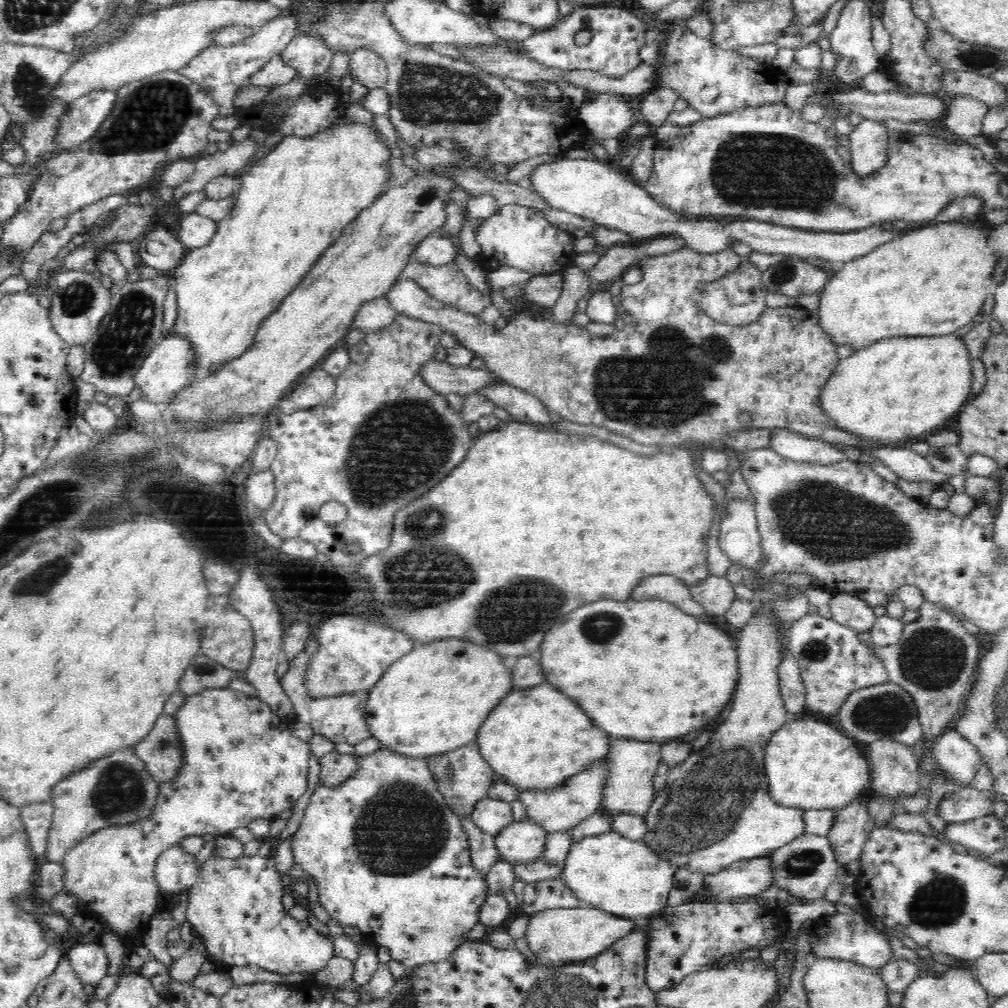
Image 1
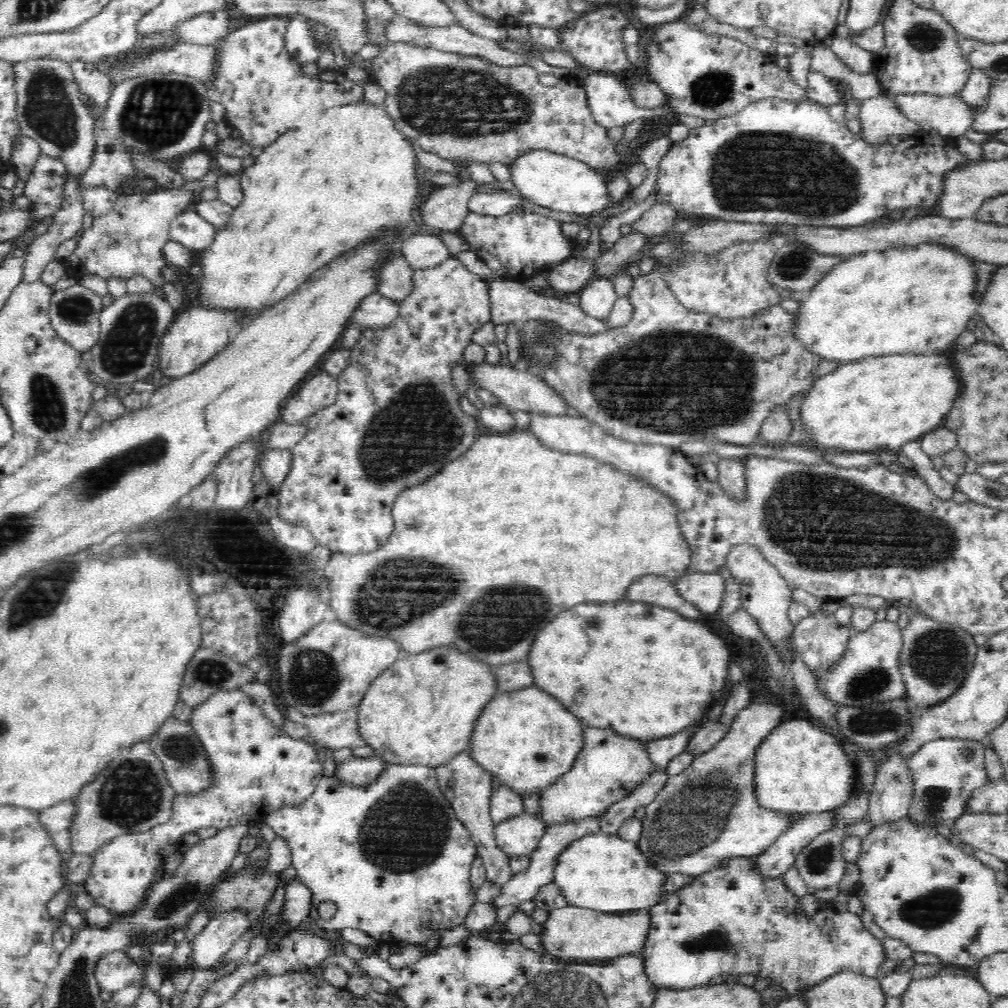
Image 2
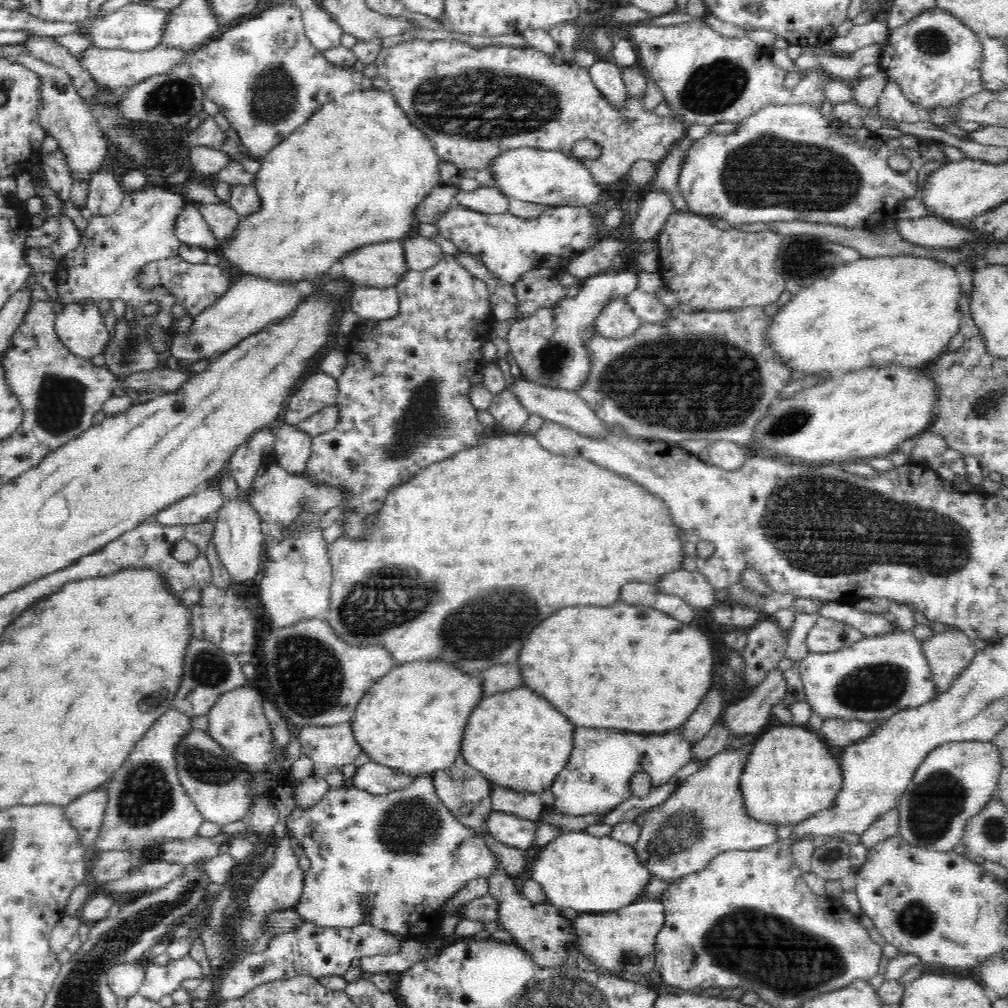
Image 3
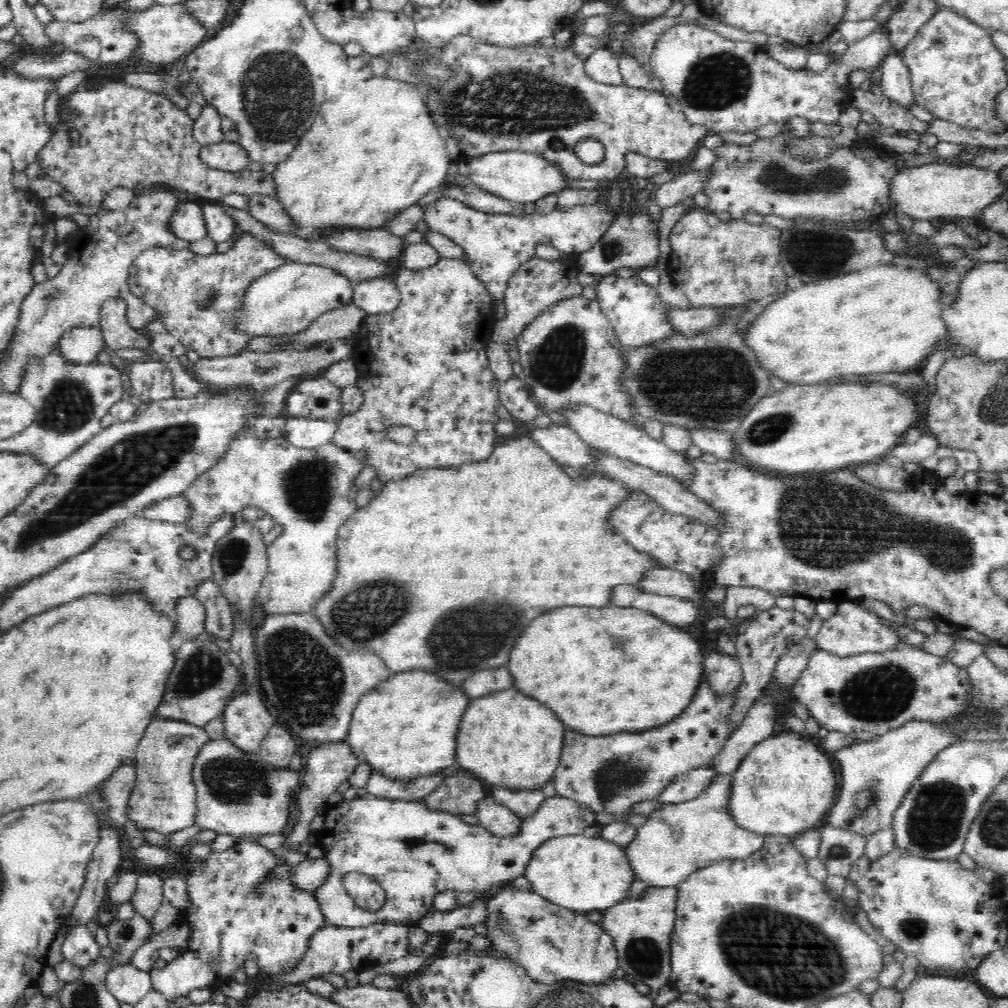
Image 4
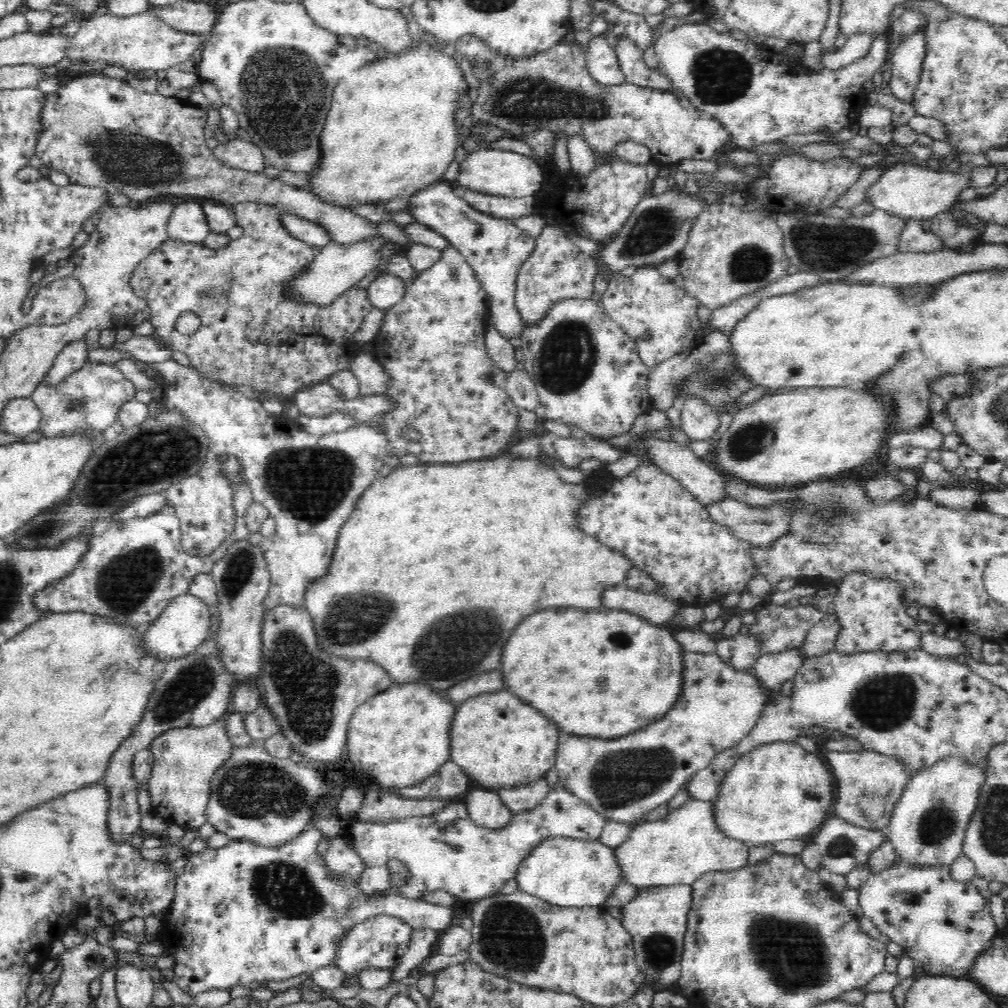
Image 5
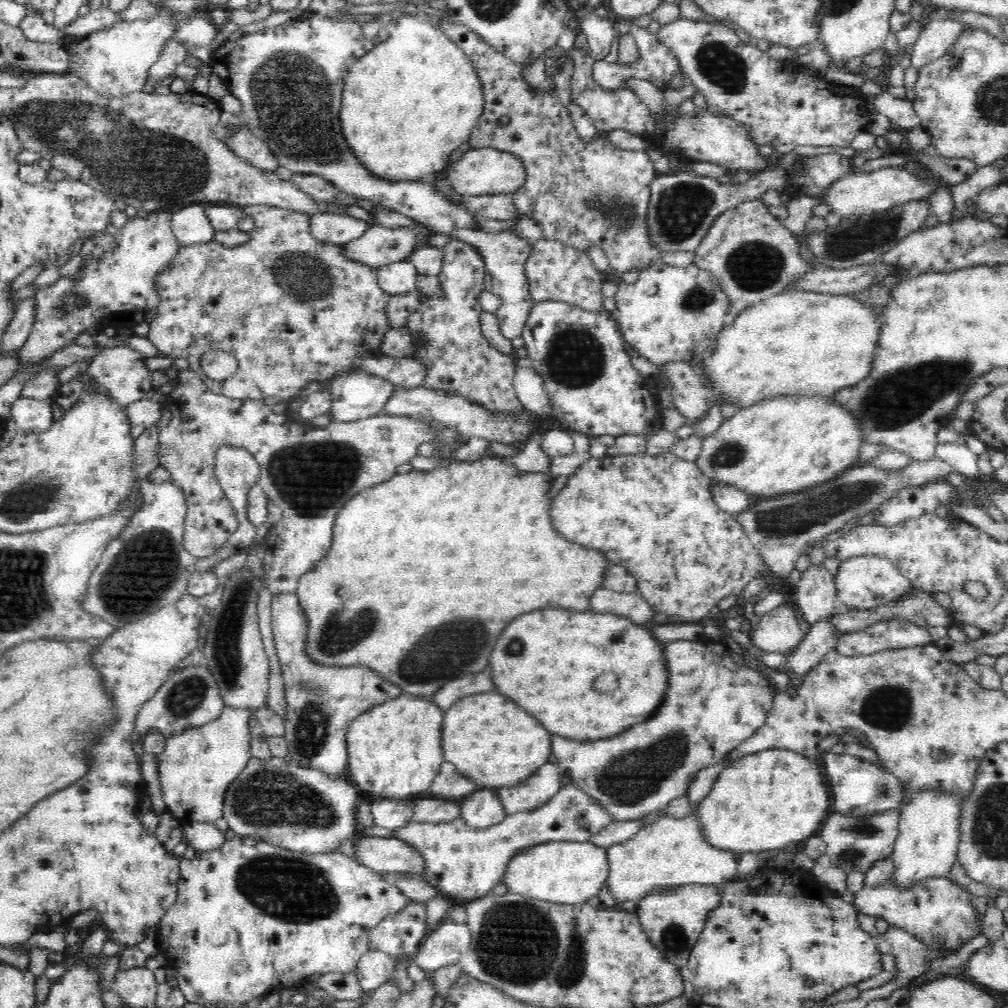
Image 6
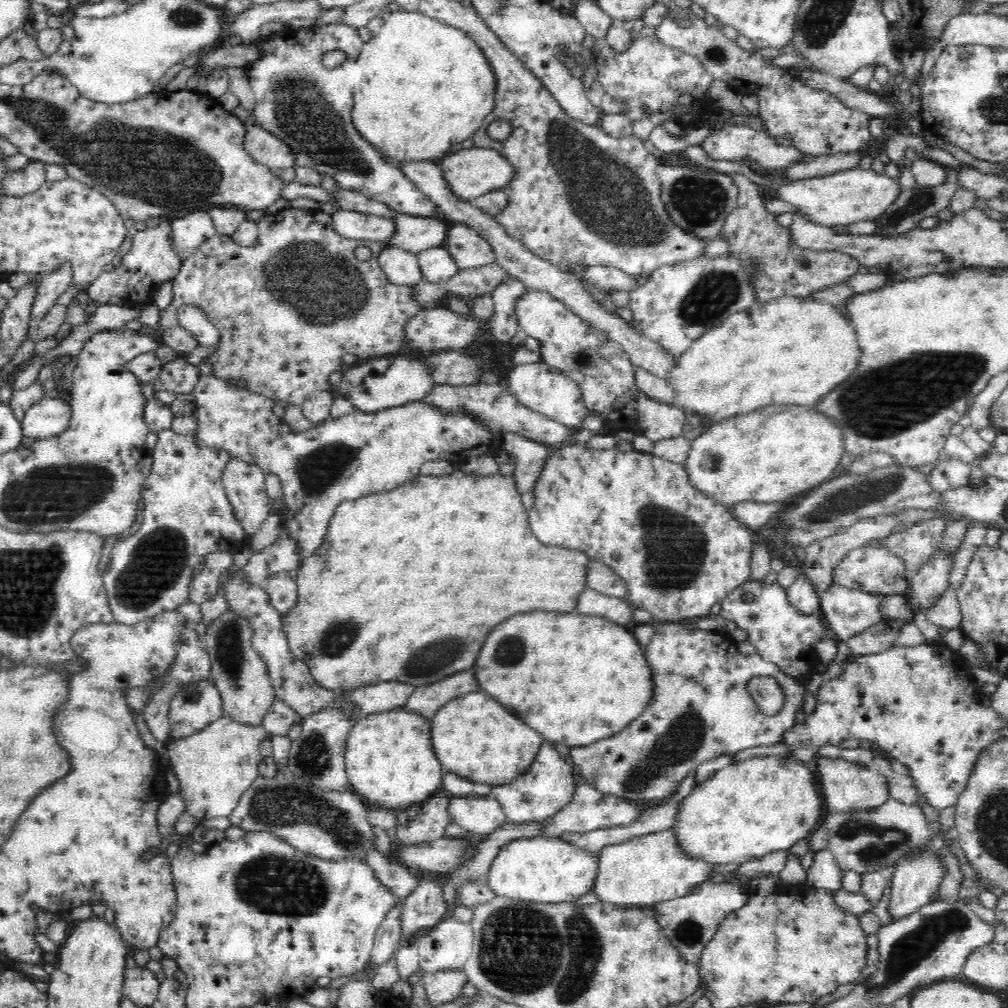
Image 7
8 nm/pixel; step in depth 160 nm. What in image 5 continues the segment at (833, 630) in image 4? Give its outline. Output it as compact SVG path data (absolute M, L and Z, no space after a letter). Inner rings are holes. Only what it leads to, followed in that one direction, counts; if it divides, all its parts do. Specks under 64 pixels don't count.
M850 574L838 586L834 603L839 628L833 650L844 654L861 652L908 652L921 649L918 620L910 618L901 605L901 588L893 582L873 580L861 574Z

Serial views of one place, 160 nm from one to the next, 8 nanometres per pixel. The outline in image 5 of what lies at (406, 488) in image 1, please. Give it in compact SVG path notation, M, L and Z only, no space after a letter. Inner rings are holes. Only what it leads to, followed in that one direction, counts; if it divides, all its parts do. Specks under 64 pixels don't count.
M452 246L441 252L441 258L433 266L430 266L424 272L417 272L412 280L405 283L405 294L402 301L392 309L386 311L384 318L381 318L380 326L372 340L372 355L375 361L384 369L387 378L387 389L384 389L383 398L391 404L389 409L376 414L372 420L364 423L375 423L388 437L391 444L391 456L400 458L405 454L414 454L419 462L424 465L440 464L460 464L460 462L470 462L474 460L492 459L503 452L510 444L512 434L518 431L518 412L512 401L509 400L505 393L505 380L507 374L502 369L496 367L493 360L489 357L485 347L485 330L489 326L488 318L488 299L485 290L482 288L480 281L475 277L474 272L468 265L462 254ZM412 428L420 434L417 442L412 442L406 437L406 429Z

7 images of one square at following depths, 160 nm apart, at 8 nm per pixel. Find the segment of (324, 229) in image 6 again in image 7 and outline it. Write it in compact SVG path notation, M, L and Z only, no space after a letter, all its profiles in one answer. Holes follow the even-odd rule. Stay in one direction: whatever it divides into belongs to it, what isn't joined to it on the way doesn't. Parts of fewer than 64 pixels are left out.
M342 208L329 215L332 231L340 238L352 241L388 242L388 238L394 234L394 223L394 218L382 218Z

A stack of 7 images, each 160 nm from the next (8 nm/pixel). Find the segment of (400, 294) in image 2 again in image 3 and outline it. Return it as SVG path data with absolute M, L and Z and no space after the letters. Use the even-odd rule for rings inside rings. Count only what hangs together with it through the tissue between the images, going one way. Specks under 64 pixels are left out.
M400 241L369 245L342 258L344 278L356 286L396 289L409 269Z

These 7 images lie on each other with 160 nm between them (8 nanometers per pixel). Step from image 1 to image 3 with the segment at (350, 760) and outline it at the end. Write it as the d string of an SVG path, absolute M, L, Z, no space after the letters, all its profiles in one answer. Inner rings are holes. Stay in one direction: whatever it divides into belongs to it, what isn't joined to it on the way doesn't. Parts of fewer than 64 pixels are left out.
M370 760L356 768L352 780L354 780L356 789L379 795L406 788L414 780L414 777L404 774L396 768L390 768Z

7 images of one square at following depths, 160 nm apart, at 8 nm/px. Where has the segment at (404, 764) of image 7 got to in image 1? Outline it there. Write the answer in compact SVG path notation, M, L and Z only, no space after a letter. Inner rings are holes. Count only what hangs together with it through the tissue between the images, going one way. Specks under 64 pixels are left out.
M445 638L416 645L388 668L368 694L365 716L372 737L380 741L382 748L420 758L446 754L477 741L476 734L488 714L515 688L510 663L508 660L504 662L504 658L488 646L460 638Z

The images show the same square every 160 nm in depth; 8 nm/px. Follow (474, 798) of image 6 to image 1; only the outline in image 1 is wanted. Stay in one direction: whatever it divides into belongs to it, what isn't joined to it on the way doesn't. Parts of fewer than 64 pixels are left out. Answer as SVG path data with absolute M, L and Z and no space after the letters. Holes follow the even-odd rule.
M531 820L513 821L495 836L501 860L512 866L530 864L545 856L548 833Z

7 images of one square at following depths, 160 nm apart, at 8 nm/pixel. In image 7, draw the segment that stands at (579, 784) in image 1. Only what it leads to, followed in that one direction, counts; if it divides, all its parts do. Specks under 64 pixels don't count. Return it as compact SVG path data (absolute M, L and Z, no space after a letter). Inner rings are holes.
M680 622L654 623L654 634L646 648L652 669L654 698L648 709L624 728L620 734L588 746L570 746L568 760L579 769L582 781L602 794L617 796L629 804L658 804L678 791L681 782L700 764L718 756L735 755L739 751L758 746L774 746L782 742L782 734L794 724L803 708L808 692L805 683L786 676L778 666L760 656L741 655L736 642L718 632L703 630ZM758 675L773 677L785 695L782 710L774 716L760 712L753 698L747 694L747 684Z

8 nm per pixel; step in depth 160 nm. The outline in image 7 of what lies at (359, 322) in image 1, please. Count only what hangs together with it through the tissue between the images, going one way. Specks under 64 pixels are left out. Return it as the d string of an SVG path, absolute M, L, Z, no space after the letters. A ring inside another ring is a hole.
M382 248L379 266L388 282L398 286L414 286L423 280L417 255L400 249Z

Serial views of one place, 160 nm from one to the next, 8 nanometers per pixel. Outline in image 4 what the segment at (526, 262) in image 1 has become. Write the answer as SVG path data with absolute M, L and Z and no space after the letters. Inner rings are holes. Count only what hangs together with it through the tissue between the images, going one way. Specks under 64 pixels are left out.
M440 198L425 206L424 219L430 231L458 244L465 251L465 261L472 273L483 283L494 301L503 300L516 270L536 258L538 244L553 246L566 255L576 255L591 250L604 234L608 233L616 216L614 210L603 203L581 204L565 209L554 209L548 214L526 213L520 215L488 214L474 210L459 200Z

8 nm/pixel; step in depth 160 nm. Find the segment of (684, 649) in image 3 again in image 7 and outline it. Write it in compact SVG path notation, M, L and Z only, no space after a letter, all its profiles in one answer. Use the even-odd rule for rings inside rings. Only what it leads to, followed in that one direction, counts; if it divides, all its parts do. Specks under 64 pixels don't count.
M534 610L508 618L488 636L474 674L479 686L510 706L528 726L540 730L552 744L562 743L568 747L588 746L614 736L640 718L654 698L652 669L646 650L634 633L610 619L578 612L560 614L560 611Z

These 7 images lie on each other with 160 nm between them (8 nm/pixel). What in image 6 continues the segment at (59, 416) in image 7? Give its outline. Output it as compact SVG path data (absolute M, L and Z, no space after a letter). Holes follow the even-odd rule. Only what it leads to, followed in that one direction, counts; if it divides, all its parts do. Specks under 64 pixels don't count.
M18 397L9 406L9 416L19 432L42 434L54 422L50 400Z

